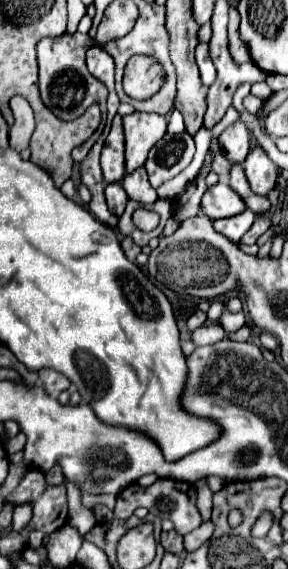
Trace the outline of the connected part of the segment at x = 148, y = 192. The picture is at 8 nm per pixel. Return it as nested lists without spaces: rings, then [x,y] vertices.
[[[140,167],[136,173],[124,175],[122,187],[128,193],[128,197],[138,201],[138,203],[154,203],[154,201],[158,201],[156,191],[152,189],[152,185],[148,185],[148,175],[144,173],[144,167]]]

